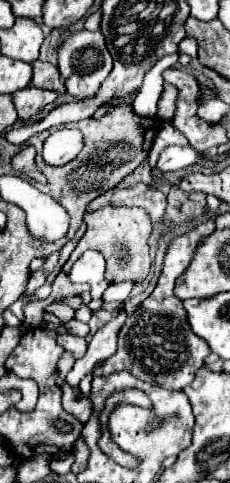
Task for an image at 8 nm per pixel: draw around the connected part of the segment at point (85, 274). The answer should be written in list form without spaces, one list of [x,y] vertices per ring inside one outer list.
[[[86,251],[76,261],[82,263],[82,267],[74,265],[70,271],[72,283],[88,283],[92,299],[102,299],[108,283],[104,279],[104,257],[98,251]]]

